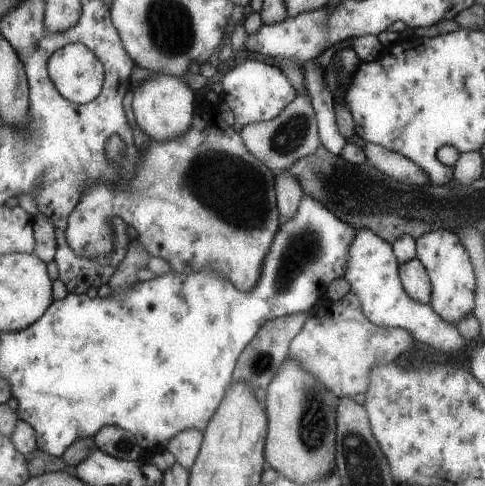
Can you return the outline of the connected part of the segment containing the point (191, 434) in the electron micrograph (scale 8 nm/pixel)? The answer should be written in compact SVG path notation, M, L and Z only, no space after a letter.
M186 428L178 432L172 440L168 440L165 449L174 454L176 462L190 470L200 454L201 444L204 442L204 432L196 428Z

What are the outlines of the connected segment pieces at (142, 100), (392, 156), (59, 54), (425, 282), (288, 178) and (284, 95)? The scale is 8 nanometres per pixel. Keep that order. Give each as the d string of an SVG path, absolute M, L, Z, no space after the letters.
M152 73L148 80L131 89L133 97L133 112L136 123L156 142L166 142L176 136L190 132L198 105L196 93L189 87L185 79L176 78L162 73Z
M370 143L366 144L364 150L370 164L380 170L380 172L394 177L394 180L407 185L430 183L428 176L424 174L424 170L418 168L413 162L410 162L408 158L404 158L401 154L392 152L392 150L384 148L384 146Z
M67 44L60 50L53 50L48 68L50 80L61 95L74 103L94 100L105 80L100 58L84 44Z
M418 257L399 264L399 274L404 290L416 302L430 304L433 299L433 284L430 280L428 269Z
M285 169L274 180L274 188L277 189L277 206L280 210L280 219L282 222L290 220L296 214L304 196L302 186L298 184L293 172L290 169Z
M248 60L230 68L228 72L218 78L222 81L223 86L220 93L222 102L226 102L234 114L235 122L242 126L272 120L297 98L296 90L290 84L290 80L286 78L285 72L274 63L266 64L266 62L258 60Z

